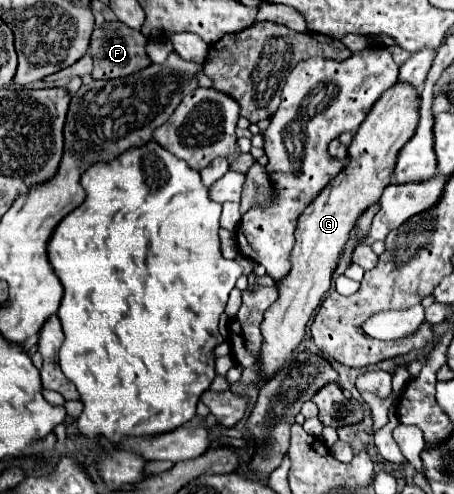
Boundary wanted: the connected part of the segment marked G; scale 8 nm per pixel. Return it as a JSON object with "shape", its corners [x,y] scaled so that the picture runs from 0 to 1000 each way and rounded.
{"shape":[[[874,168],[866,172],[866,180],[848,184],[848,192],[839,192],[839,200],[822,213],[822,221],[808,229],[804,245],[795,249],[795,257],[786,261],[773,294],[769,294],[769,326],[760,334],[760,342],[751,342],[751,350],[742,358],[733,358],[733,366],[681,411],[681,419],[659,435],[654,447],[654,464],[650,464],[650,496],[641,504],[637,516],[637,532],[641,532],[641,549],[619,565],[606,569],[606,581],[615,589],[610,609],[584,630],[584,646],[575,654],[575,678],[579,678],[579,694],[575,694],[575,711],[566,723],[566,779],[584,779],[584,771],[593,771],[623,739],[628,731],[641,727],[641,719],[654,711],[659,694],[672,682],[672,662],[681,642],[689,638],[694,621],[707,613],[711,597],[725,589],[729,577],[729,557],[742,540],[747,516],[764,492],[769,468],[782,460],[786,439],[822,411],[835,407],[844,383],[861,370],[861,354],[870,342],[870,322],[879,302],[901,285],[901,277],[910,277],[910,265],[919,257],[923,245],[923,192],[919,180],[910,180],[905,172],[888,172]]]}

